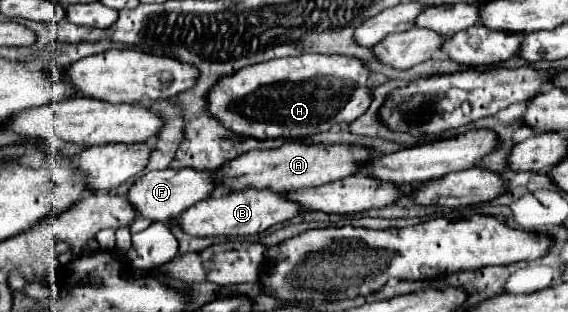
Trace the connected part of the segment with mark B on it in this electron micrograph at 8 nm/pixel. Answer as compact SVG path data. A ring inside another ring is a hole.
M245 189L231 195L217 195L209 197L205 201L199 201L191 209L187 209L183 215L175 219L177 227L185 231L187 235L195 237L247 237L263 233L265 229L285 223L293 219L299 213L299 205L293 201L283 199L283 195L273 193L269 189Z

